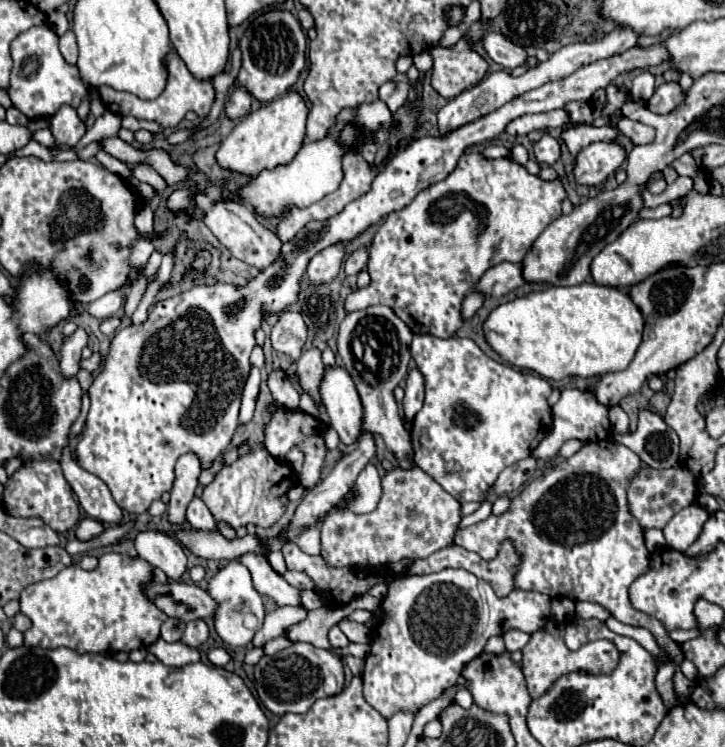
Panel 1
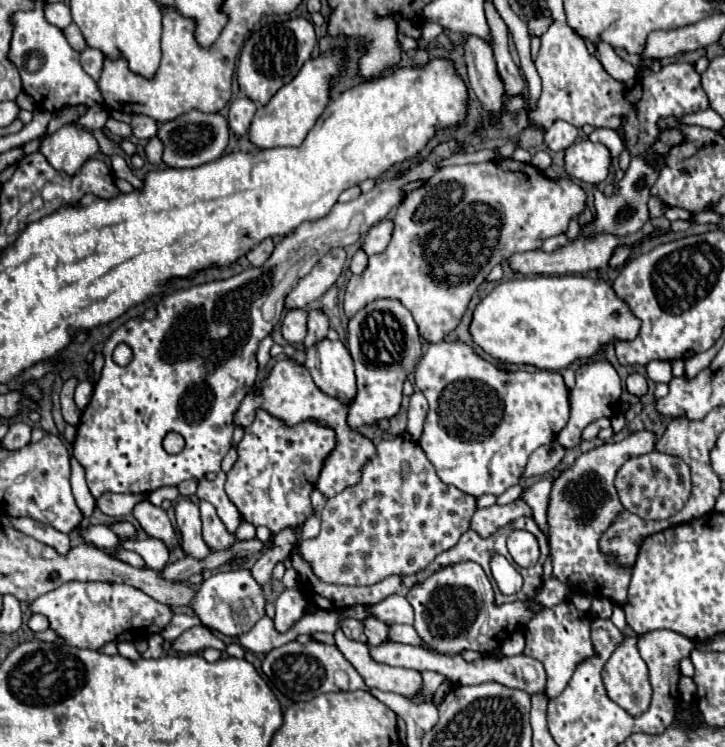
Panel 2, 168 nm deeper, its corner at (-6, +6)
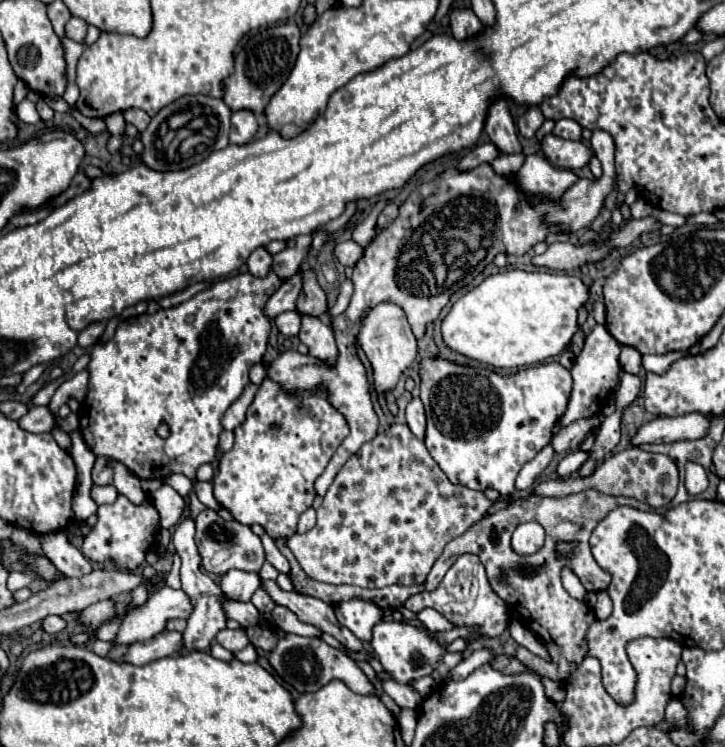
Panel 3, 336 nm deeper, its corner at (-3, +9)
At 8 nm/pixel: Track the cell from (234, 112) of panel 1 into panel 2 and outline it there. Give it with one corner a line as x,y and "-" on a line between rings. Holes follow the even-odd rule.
238,97
238,99
234,99
230,103
230,109
228,109
228,125
236,133
236,137
246,135
248,125
250,125
250,121
254,117
254,111
256,111
256,105
248,97

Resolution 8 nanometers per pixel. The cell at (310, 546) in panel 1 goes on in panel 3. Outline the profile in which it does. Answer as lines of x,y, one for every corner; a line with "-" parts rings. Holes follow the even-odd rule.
307,508
307,510
301,514
301,518
299,518
299,528
297,528
297,532
303,534
303,532
311,530
313,526
315,526
315,508

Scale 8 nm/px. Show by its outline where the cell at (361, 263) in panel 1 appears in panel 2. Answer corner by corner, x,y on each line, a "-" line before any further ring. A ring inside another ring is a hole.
388,219
380,221
378,225
374,225
374,227
366,233
366,237
364,237
362,243
360,243
360,249
362,249
368,257
372,257
372,255
376,255
376,253
382,253
382,251
386,249
388,241
390,241
390,233
392,233
392,221
388,221

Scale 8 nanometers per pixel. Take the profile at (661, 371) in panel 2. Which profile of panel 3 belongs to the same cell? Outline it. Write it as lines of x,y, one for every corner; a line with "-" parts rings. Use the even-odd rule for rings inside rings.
669,352
669,354
645,354
643,356
643,368
647,372
655,372
655,374
665,374
667,368
679,360
681,356
685,356
689,352

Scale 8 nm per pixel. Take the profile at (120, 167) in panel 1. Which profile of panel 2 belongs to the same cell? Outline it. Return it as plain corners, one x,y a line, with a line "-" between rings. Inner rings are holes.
74,123
62,125
40,145
40,153
46,155
50,165
68,175
74,175
86,159
99,151
98,141
88,131
78,129

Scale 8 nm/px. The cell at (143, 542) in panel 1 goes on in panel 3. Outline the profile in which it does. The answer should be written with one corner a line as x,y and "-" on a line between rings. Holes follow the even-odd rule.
111,460
109,466
113,468
113,486
117,488
119,494
127,496
131,502
135,504
141,504
145,502
145,492
141,490
141,484
139,484
139,478
121,462
117,460

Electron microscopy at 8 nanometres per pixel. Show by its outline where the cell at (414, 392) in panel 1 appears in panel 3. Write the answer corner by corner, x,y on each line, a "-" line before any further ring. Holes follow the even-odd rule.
413,398
407,406
407,426
419,440
425,440
425,412
419,398

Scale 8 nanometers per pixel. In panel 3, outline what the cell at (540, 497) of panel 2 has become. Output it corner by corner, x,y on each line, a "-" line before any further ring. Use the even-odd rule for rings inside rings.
577,450
577,452
571,452
567,454
561,462
559,462
559,468
557,468
557,474
563,478
563,476
569,476
573,472
577,472
577,468
587,460
587,452
583,450

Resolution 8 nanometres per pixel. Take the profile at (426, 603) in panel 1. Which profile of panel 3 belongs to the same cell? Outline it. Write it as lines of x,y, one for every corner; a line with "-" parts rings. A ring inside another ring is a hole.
463,554
461,558
457,558
457,562
447,570
437,590
419,592
405,602
405,608
413,612
419,612
427,606
435,608
437,612
441,612
447,620
451,620
457,626
479,624
481,638
495,638
509,626
509,606
489,586
485,568
481,566
481,560
475,554

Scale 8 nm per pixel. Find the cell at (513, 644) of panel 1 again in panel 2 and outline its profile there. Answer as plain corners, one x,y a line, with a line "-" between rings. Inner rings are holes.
512,633
512,637
508,637
508,641
504,641
500,645
500,651
502,655
520,655
524,651
524,635
522,633

